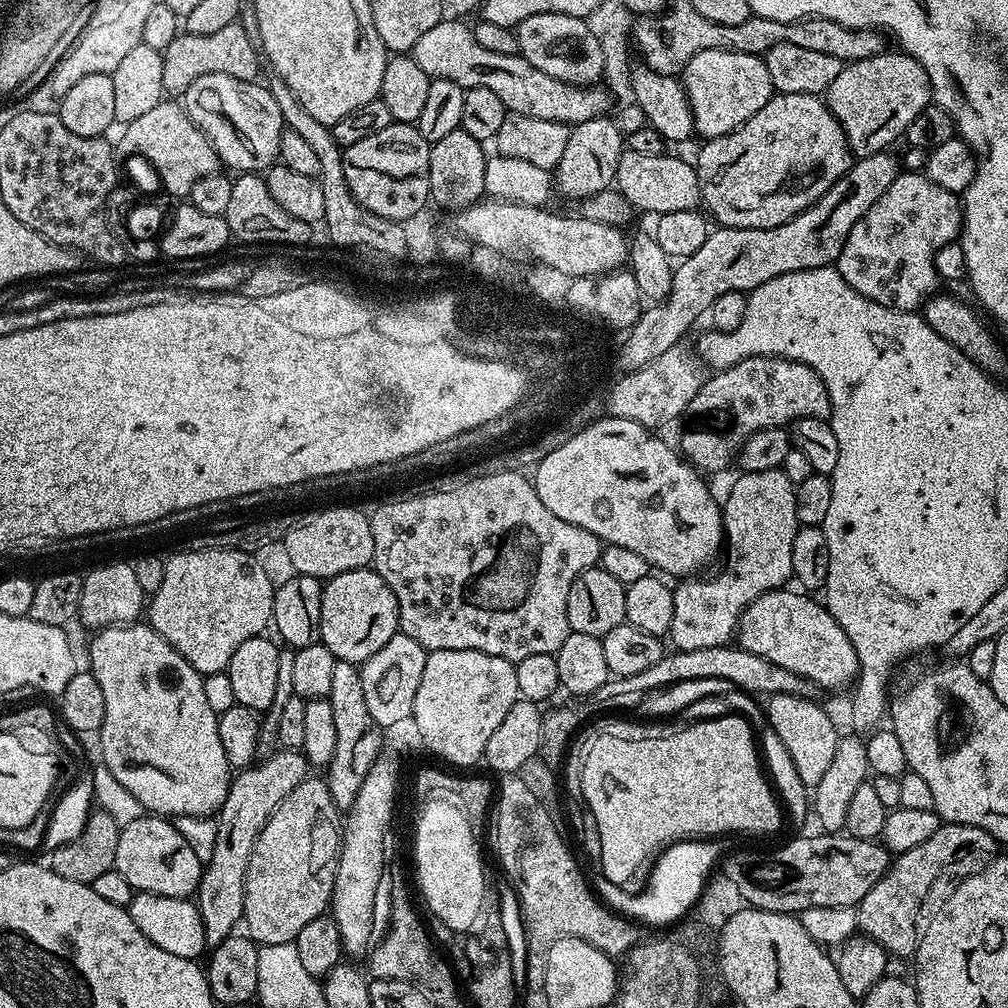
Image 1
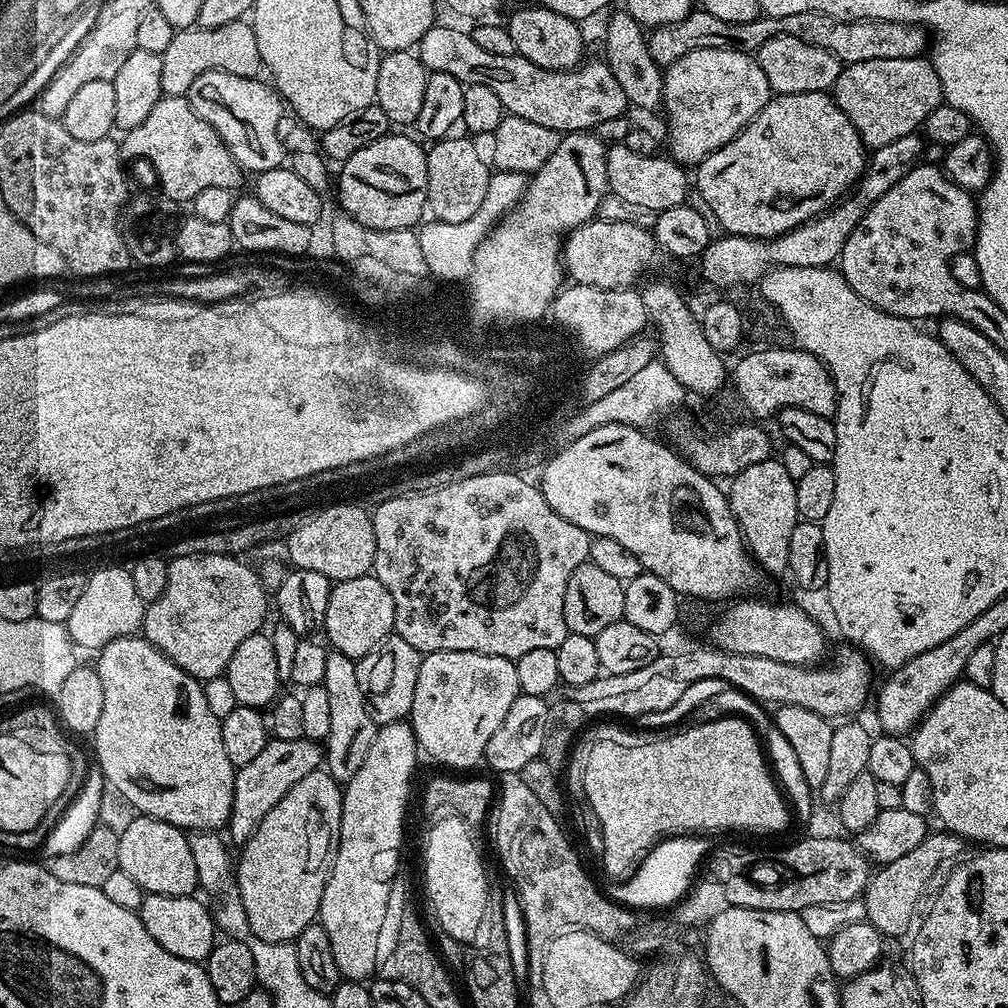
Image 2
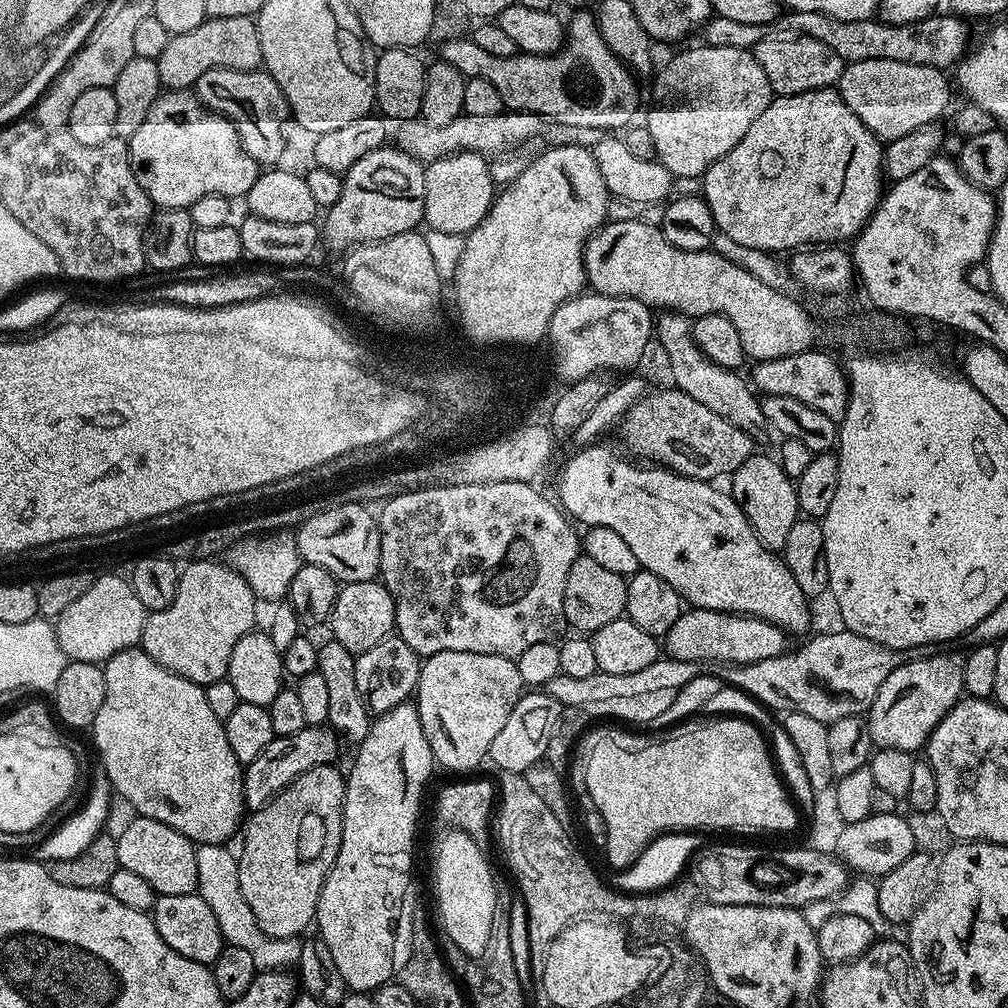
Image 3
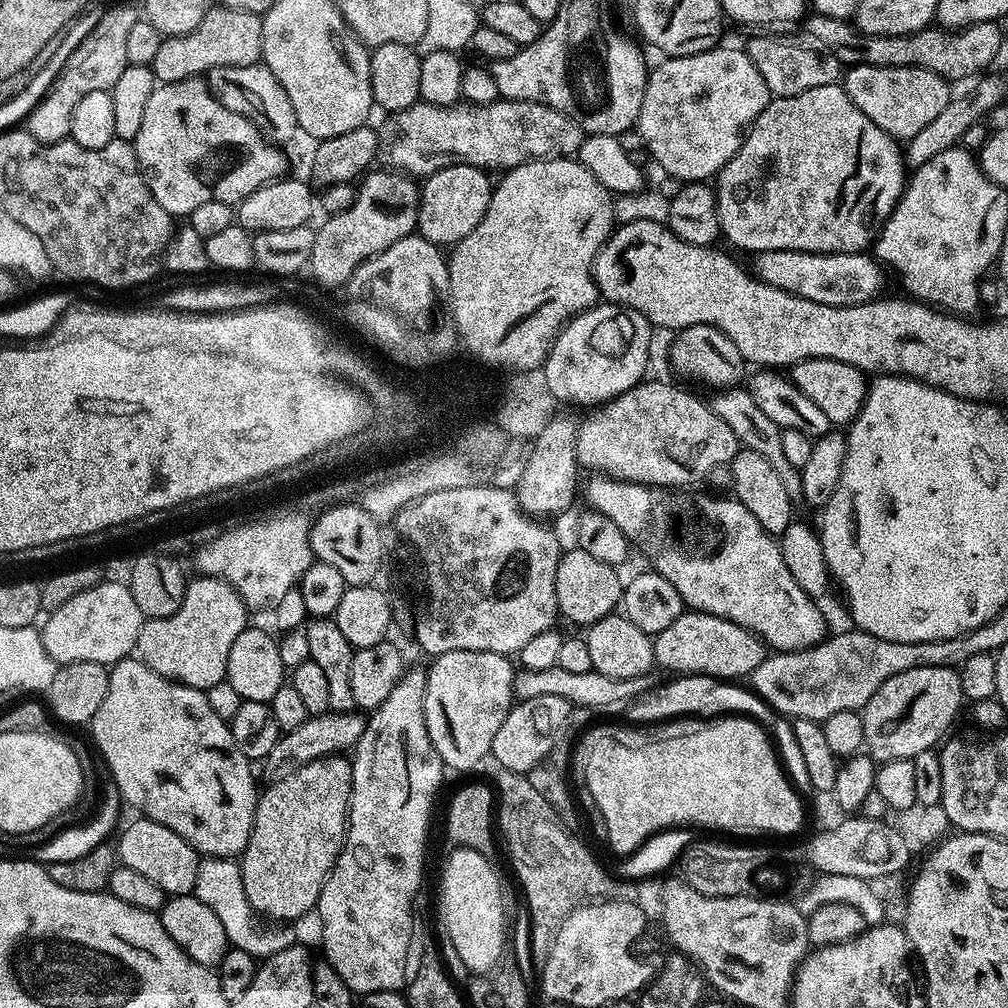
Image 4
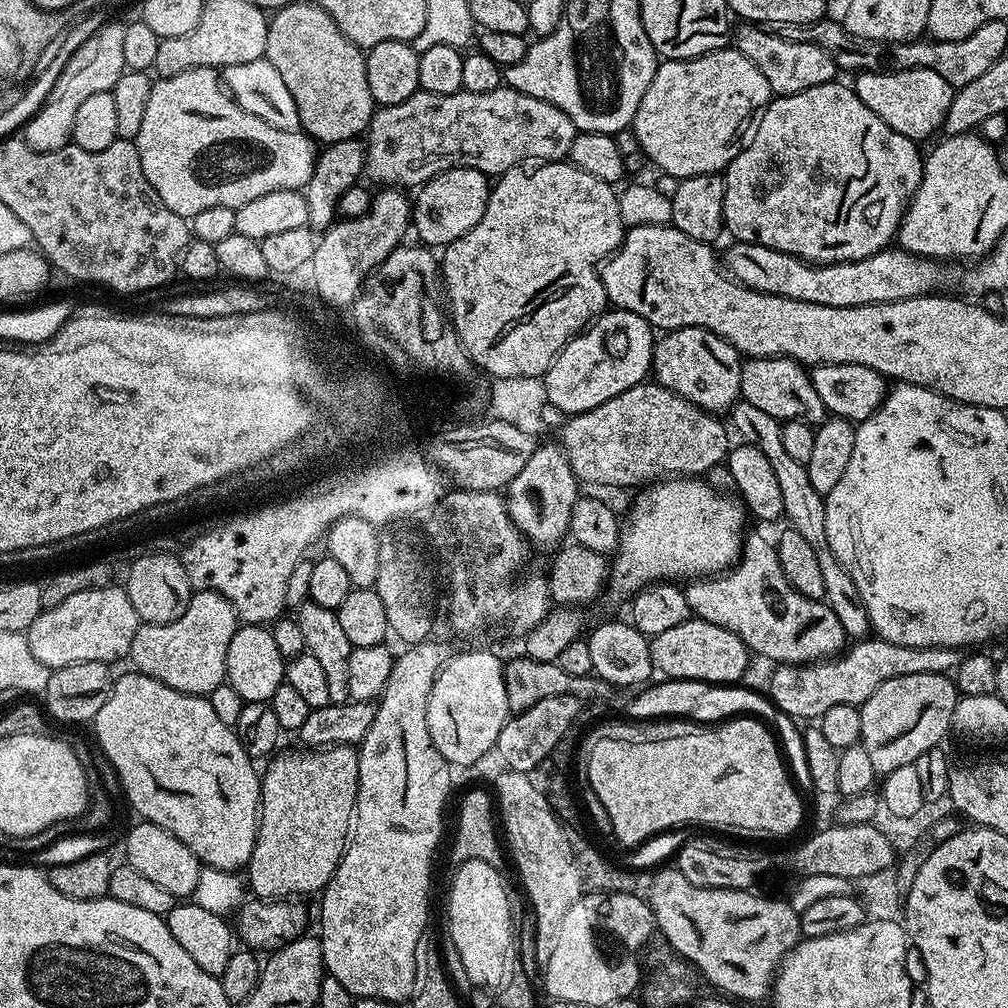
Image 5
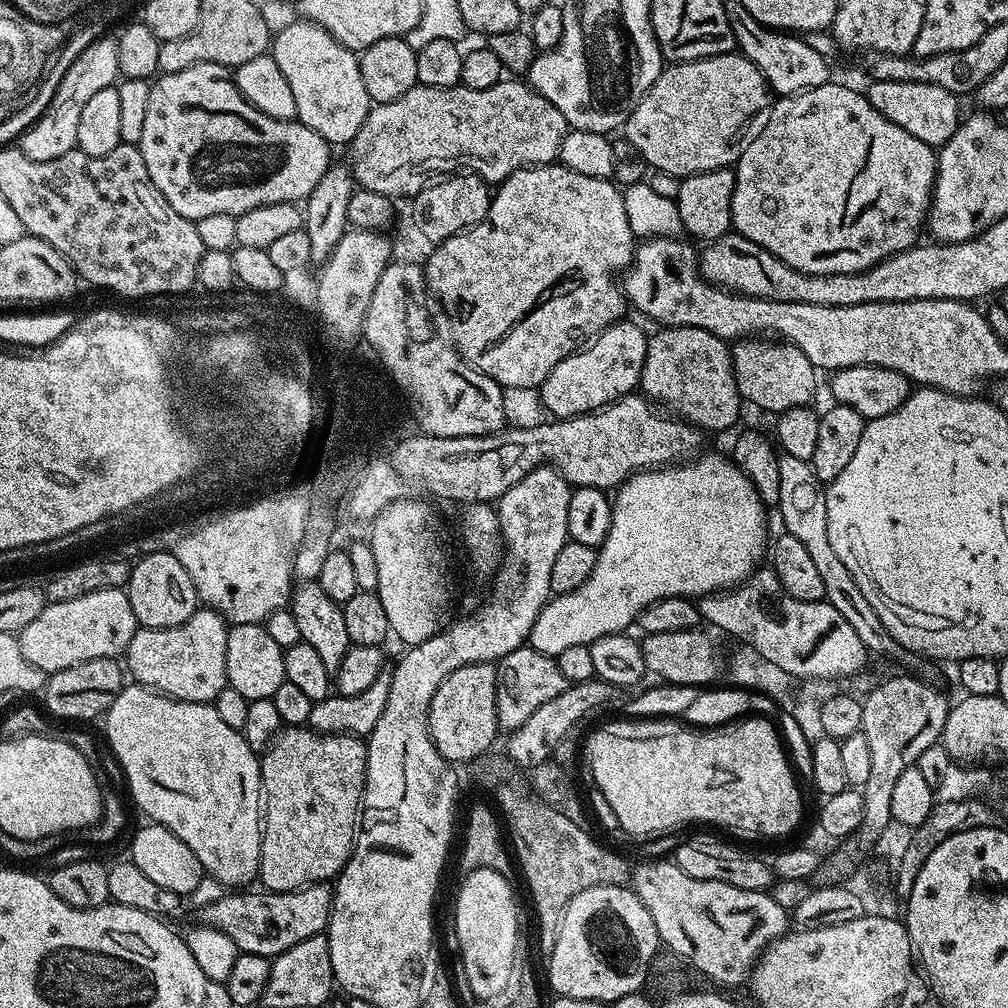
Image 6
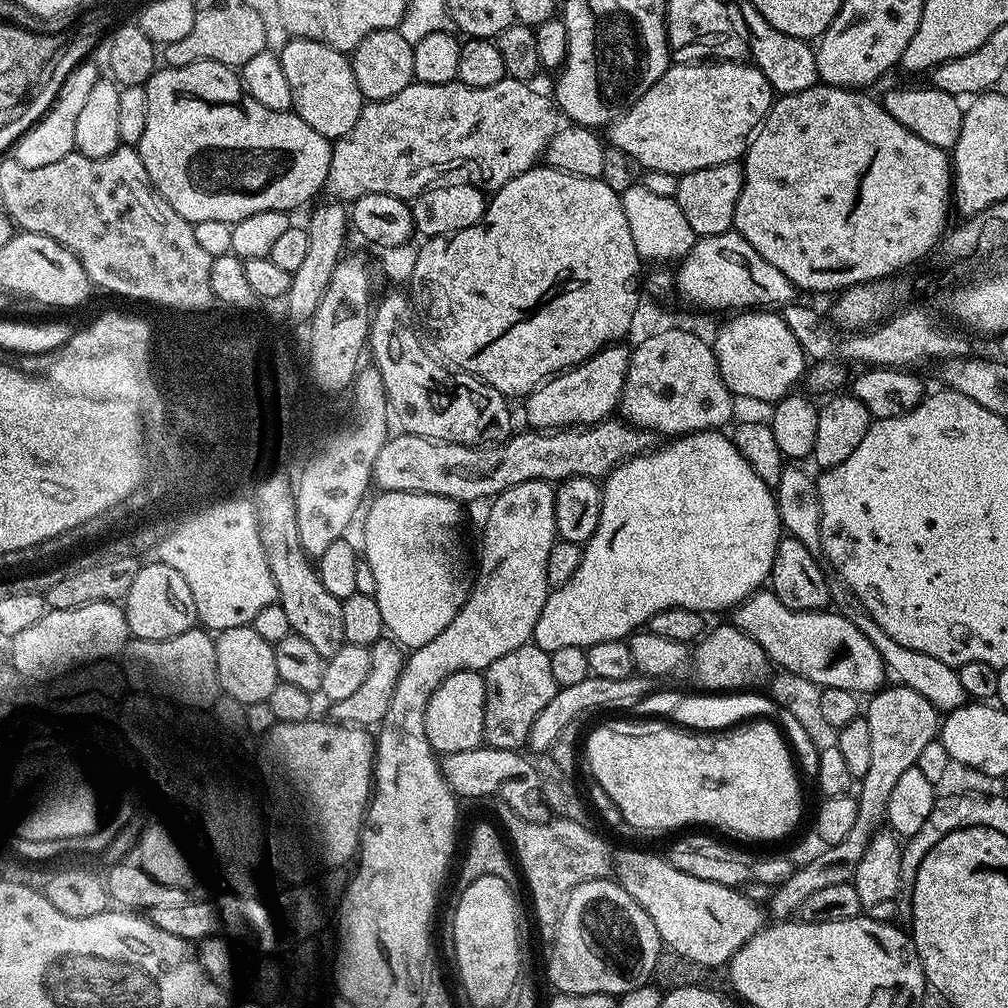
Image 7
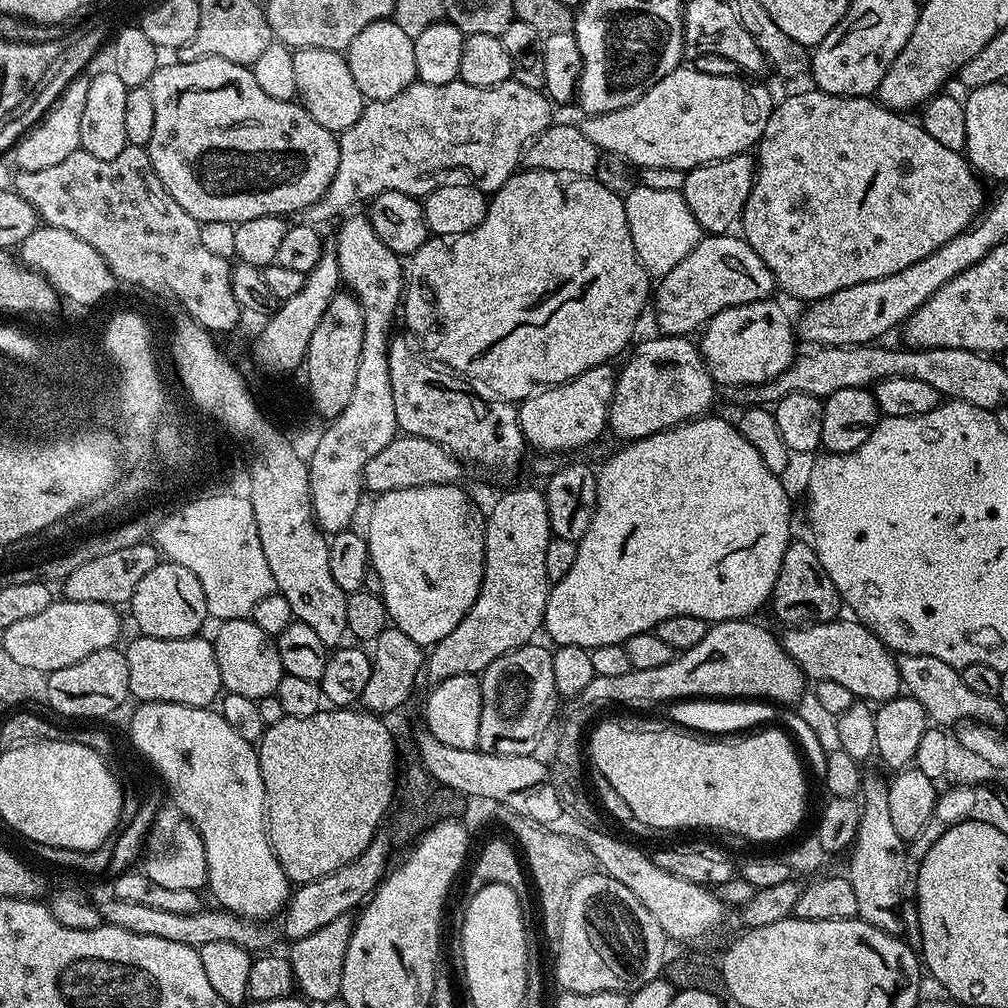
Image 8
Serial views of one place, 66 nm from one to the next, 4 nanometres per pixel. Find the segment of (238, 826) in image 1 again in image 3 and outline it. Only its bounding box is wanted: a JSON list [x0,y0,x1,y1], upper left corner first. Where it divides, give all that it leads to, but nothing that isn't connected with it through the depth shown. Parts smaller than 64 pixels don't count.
[244,726,341,810]

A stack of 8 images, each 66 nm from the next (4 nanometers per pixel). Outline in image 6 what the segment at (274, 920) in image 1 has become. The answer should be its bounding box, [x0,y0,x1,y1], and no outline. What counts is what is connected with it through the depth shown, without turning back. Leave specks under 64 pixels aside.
[258,726,368,892]

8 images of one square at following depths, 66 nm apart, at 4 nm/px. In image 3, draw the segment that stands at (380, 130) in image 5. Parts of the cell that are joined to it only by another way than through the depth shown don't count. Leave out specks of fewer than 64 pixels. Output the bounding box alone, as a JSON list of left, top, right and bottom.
[394,110,607,162]

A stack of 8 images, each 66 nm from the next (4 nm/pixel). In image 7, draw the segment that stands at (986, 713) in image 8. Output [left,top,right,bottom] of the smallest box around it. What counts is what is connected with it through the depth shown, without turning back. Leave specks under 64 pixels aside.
[830,582,966,714]

